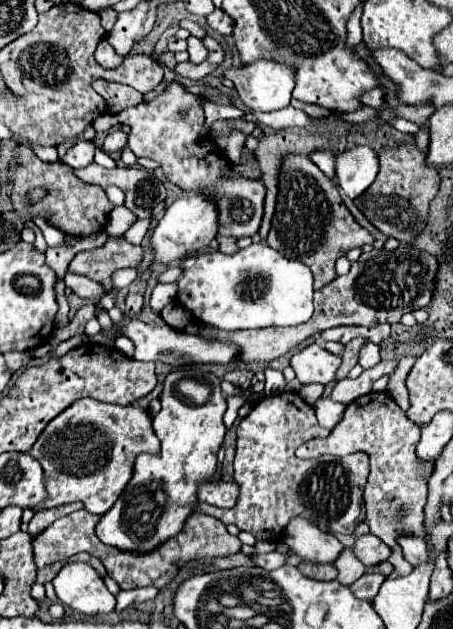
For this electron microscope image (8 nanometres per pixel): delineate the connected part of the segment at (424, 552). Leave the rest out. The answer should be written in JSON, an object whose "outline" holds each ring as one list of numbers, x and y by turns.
{"outline":[[412,535,412,537,402,537,398,543,400,543,402,551,404,551,406,561,408,561,412,567,420,567,420,565,424,565,424,563,428,561,430,553,428,553,428,549,426,549,426,543,424,543,420,537,416,537,416,535]]}

